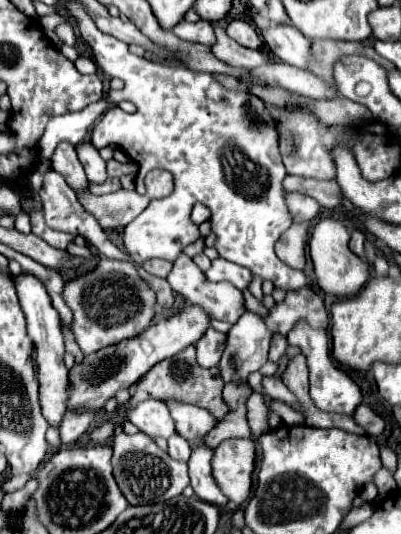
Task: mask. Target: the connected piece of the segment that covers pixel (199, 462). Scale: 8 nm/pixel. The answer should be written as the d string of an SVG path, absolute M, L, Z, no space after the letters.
M209 447L193 449L191 459L189 459L189 479L191 479L191 487L193 487L195 495L201 501L223 509L229 503L229 499L221 493L221 489L217 489L217 485L213 481L211 457L213 457L213 449L209 449Z

